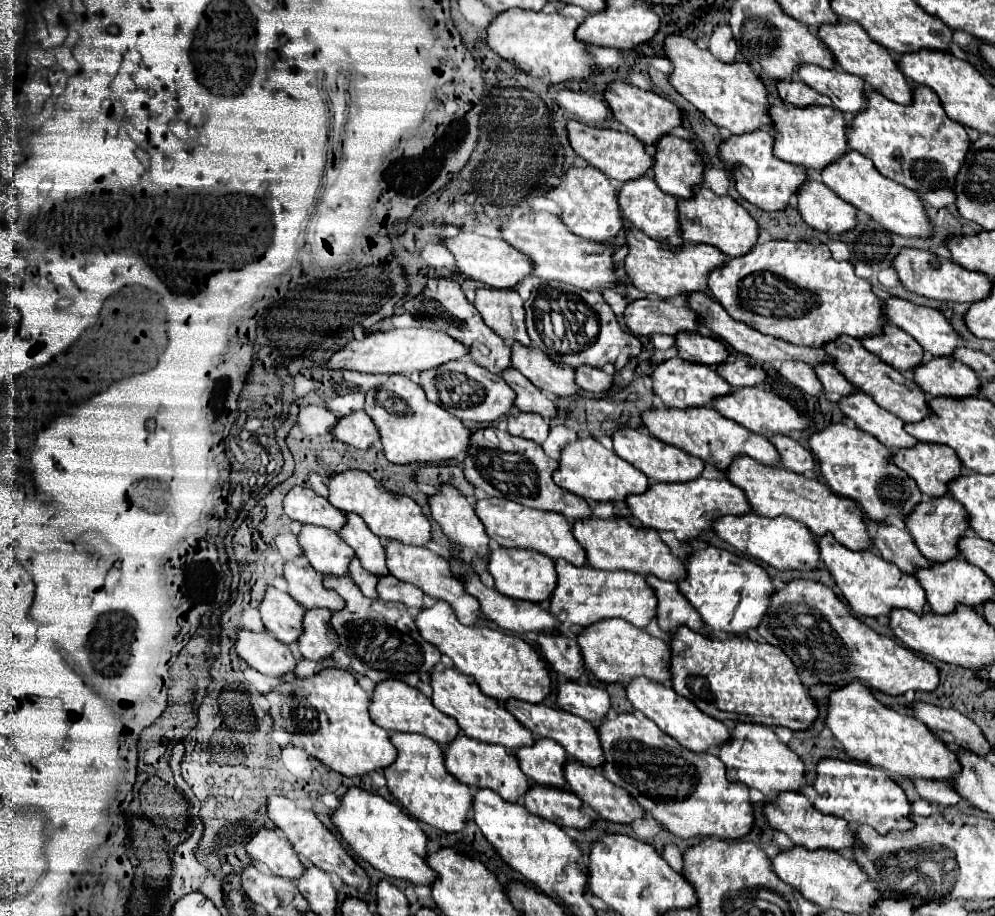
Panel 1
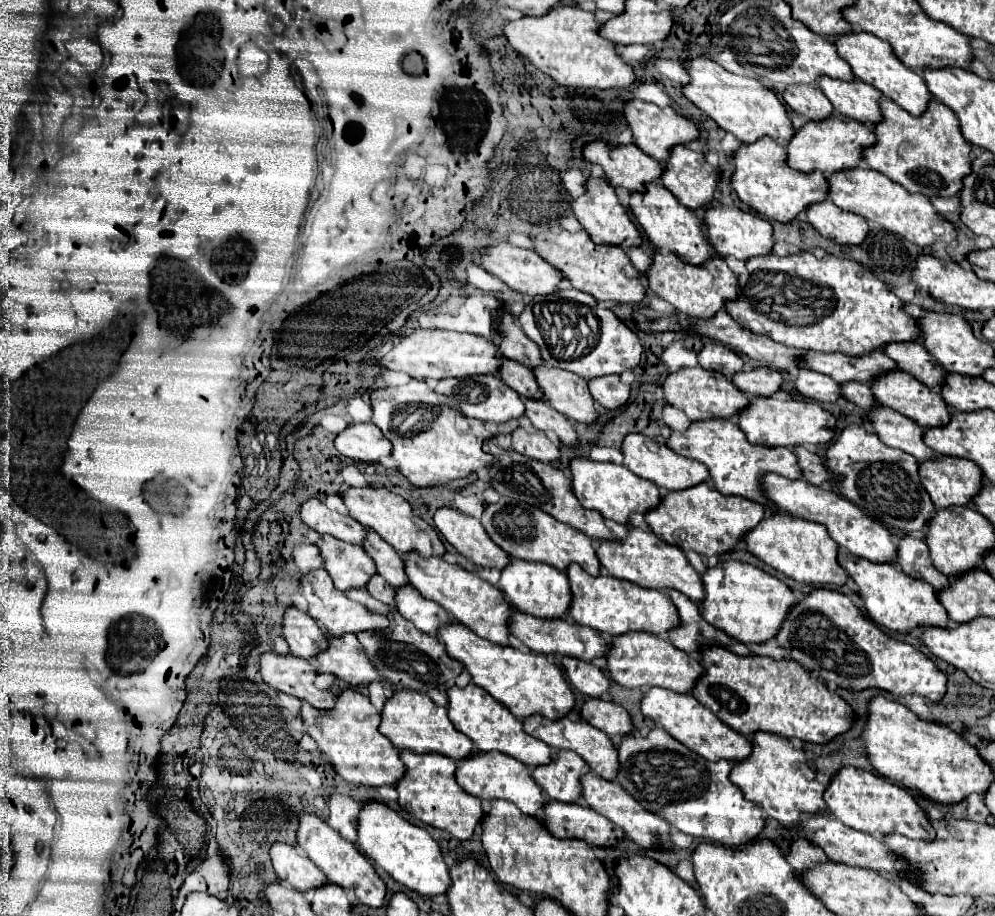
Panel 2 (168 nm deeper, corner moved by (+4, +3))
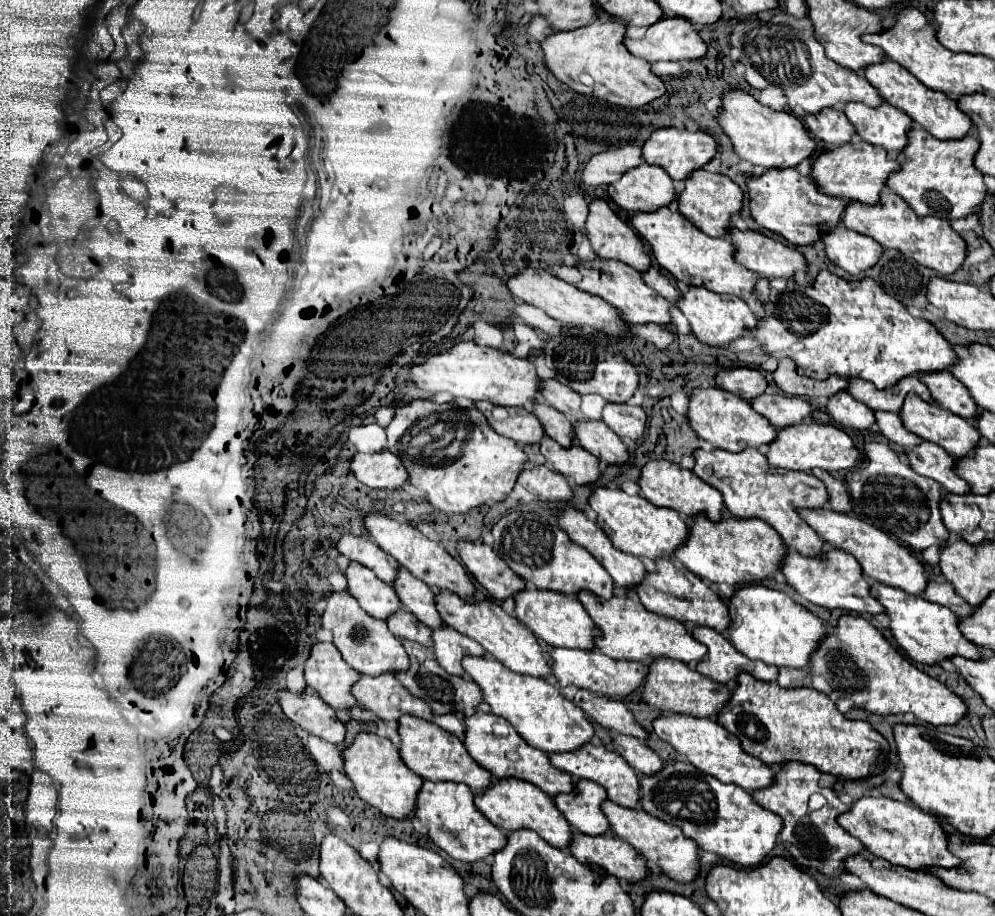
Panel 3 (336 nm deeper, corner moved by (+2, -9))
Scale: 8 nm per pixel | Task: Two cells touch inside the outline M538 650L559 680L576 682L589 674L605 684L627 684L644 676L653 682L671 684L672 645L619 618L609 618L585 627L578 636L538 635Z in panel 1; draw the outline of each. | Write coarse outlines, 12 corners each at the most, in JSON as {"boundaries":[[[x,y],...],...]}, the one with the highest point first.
{"boundaries":[[[619,618],[577,636],[589,675],[671,684],[672,645]],[[538,635],[538,650],[559,680],[589,674],[577,636]]]}

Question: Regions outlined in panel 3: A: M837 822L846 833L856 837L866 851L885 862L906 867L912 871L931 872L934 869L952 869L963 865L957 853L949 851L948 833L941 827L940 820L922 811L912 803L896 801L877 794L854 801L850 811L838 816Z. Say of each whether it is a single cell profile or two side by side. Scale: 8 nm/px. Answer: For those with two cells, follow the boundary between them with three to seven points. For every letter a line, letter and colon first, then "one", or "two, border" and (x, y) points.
A: one

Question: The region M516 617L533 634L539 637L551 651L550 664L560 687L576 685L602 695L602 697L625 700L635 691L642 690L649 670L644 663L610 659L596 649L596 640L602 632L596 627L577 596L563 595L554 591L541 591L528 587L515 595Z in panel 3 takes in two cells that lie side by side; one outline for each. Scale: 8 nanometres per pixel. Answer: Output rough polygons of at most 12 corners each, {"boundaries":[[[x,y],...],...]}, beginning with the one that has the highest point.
{"boundaries":[[[528,587],[516,617],[549,649],[593,651],[602,632],[577,596]],[[550,649],[560,687],[625,700],[642,690],[644,663],[598,649]]]}

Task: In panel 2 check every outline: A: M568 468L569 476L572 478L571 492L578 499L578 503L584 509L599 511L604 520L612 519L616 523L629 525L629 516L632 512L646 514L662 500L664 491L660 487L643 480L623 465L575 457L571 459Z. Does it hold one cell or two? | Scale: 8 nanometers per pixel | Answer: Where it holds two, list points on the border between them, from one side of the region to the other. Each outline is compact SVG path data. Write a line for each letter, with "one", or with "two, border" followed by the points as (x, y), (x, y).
A: one

